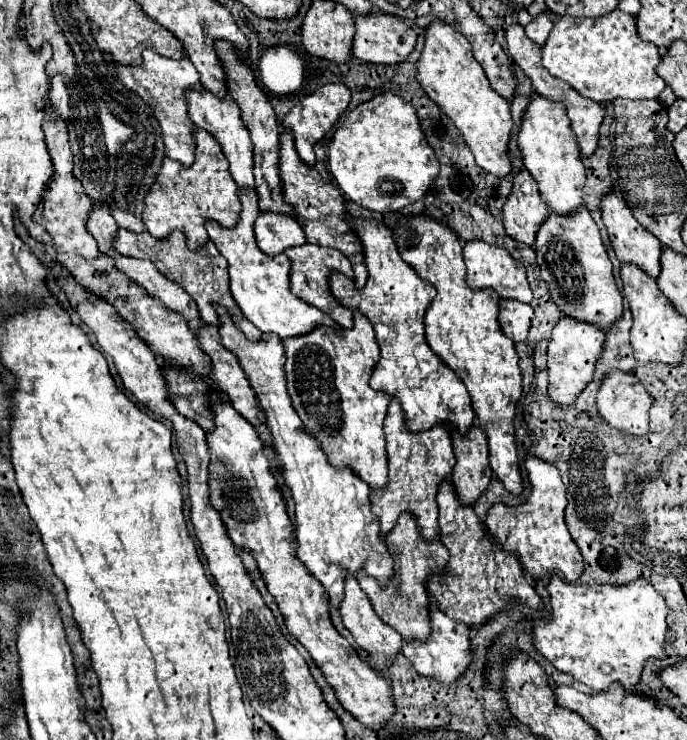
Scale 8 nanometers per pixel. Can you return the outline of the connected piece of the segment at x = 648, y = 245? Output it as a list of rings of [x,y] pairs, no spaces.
[[[614,193],[606,195],[604,201],[602,201],[602,221],[604,221],[606,229],[608,229],[608,237],[612,241],[612,249],[616,253],[616,257],[622,263],[640,267],[652,279],[658,279],[658,275],[660,275],[660,255],[662,255],[660,241],[652,233],[646,233],[642,229],[642,225],[638,225],[638,221],[632,217],[628,205],[624,201],[620,201]]]

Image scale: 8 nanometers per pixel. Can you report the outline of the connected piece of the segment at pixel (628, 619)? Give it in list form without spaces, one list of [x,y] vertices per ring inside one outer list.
[[[554,575],[548,593],[552,597],[552,615],[548,621],[534,621],[534,647],[558,671],[572,675],[594,693],[604,693],[614,683],[632,689],[640,683],[648,659],[666,657],[668,607],[646,579],[630,585],[576,585]]]

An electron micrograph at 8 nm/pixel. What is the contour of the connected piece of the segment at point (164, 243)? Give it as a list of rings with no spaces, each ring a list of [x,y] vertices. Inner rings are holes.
[[[118,229],[118,235],[114,239],[114,247],[116,247],[118,253],[122,253],[126,257],[138,257],[138,259],[152,261],[162,275],[176,281],[194,299],[198,315],[206,325],[212,325],[216,329],[220,327],[220,319],[218,319],[218,313],[216,313],[214,305],[222,305],[230,313],[234,325],[246,335],[246,339],[250,339],[250,341],[260,341],[262,339],[260,329],[256,329],[254,325],[250,325],[242,317],[242,311],[238,309],[234,297],[230,295],[230,289],[228,289],[228,263],[218,253],[218,249],[212,245],[212,241],[208,241],[204,247],[200,247],[200,251],[190,251],[190,249],[186,249],[186,241],[184,241],[182,233],[172,233],[168,239],[154,239],[154,237],[150,237],[148,231],[138,235],[138,233],[132,233],[128,229]]]

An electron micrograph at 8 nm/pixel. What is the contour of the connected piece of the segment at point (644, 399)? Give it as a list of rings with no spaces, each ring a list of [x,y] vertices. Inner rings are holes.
[[[610,371],[608,377],[602,381],[596,407],[602,415],[602,419],[612,427],[618,429],[620,433],[626,435],[636,435],[636,437],[646,437],[650,433],[650,419],[648,419],[648,409],[652,401],[650,395],[646,393],[644,385],[634,377],[634,373],[622,373],[622,371]]]

